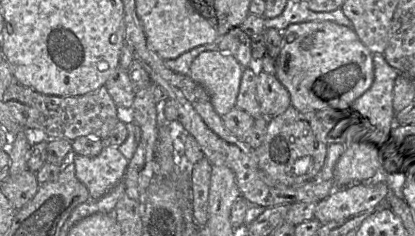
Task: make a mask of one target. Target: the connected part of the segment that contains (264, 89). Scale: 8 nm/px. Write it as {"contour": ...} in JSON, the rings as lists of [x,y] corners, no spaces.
{"contour":[[[261,72],[256,84],[257,100],[264,117],[273,118],[282,115],[291,106],[290,97],[284,91],[276,75]]]}

